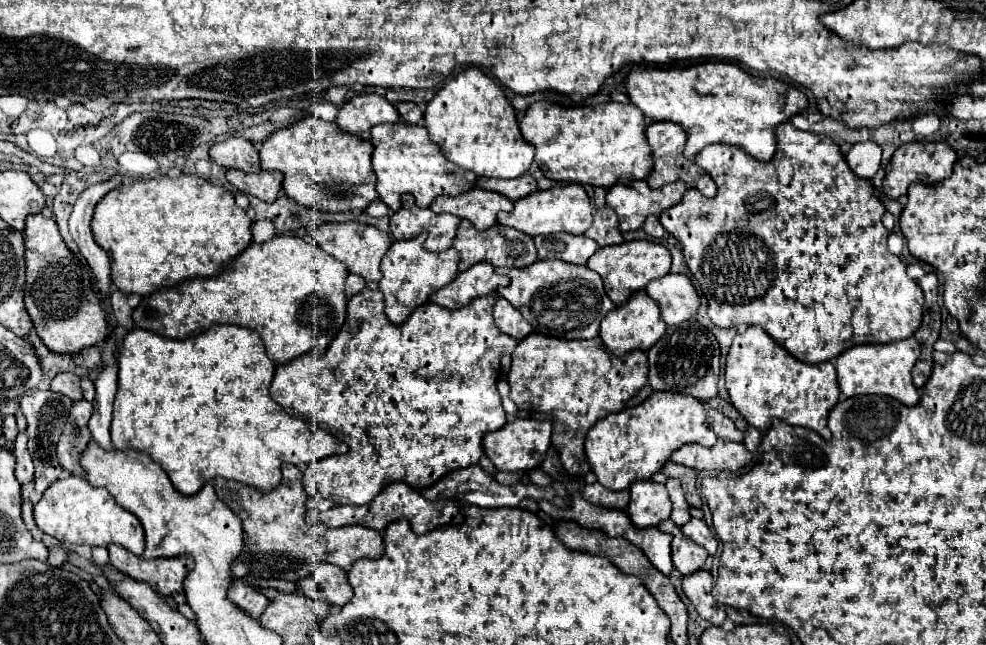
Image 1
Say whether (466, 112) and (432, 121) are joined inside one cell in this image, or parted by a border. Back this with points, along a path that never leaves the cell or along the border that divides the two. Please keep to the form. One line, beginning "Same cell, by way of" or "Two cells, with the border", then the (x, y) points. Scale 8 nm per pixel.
Same cell, by way of (449, 119)

